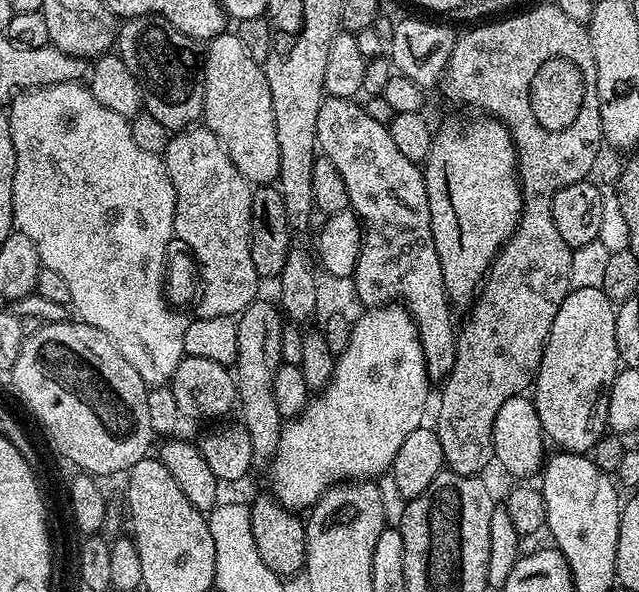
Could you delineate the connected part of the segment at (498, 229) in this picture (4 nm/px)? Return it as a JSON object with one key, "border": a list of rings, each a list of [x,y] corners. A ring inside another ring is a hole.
{"border":[[[483,116],[477,122],[468,122],[461,130],[444,130],[435,135],[432,139],[432,147],[428,153],[427,160],[422,164],[424,172],[424,183],[426,184],[426,196],[430,200],[430,224],[434,232],[434,248],[438,252],[438,260],[442,264],[442,276],[446,284],[449,303],[453,307],[471,307],[477,293],[478,287],[483,283],[484,275],[492,267],[492,261],[500,253],[501,248],[508,242],[508,237],[516,231],[516,226],[520,222],[520,213],[524,211],[524,196],[520,192],[520,180],[518,177],[518,167],[516,165],[516,146],[512,142],[512,134],[504,126],[504,123],[492,116]]]}

